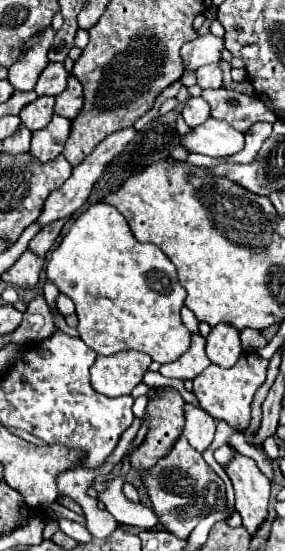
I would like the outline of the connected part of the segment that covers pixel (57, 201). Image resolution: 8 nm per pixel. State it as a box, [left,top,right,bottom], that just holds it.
[35,126,137,228]

